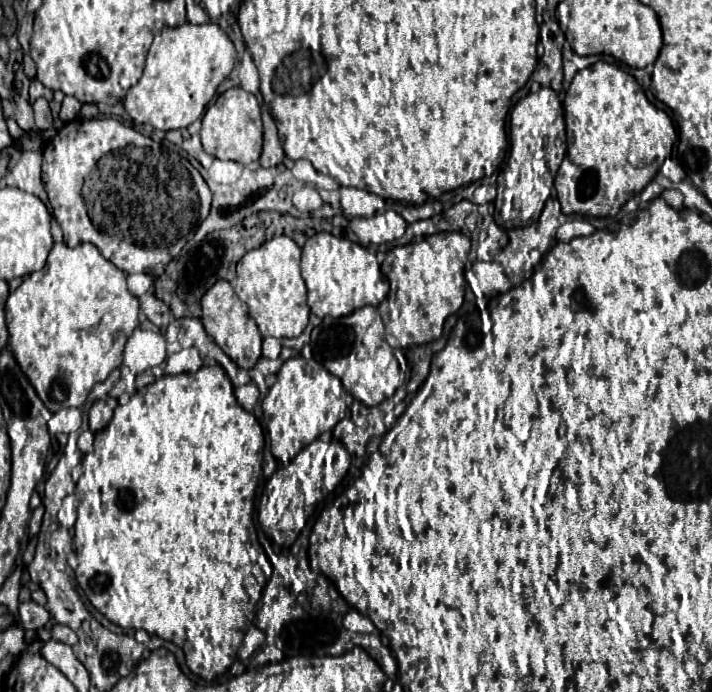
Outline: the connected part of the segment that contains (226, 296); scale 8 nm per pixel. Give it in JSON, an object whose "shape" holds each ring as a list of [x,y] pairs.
{"shape":[[[219,279],[203,297],[201,297],[201,323],[207,331],[207,335],[211,335],[215,339],[215,343],[219,343],[219,347],[243,369],[251,369],[257,359],[261,357],[261,333],[255,325],[255,321],[249,317],[247,305],[237,297],[237,293],[233,291],[229,281]]]}

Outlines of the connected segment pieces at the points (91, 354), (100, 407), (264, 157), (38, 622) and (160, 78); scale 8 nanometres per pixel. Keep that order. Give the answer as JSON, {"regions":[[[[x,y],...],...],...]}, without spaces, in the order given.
{"regions":[[[[55,243],[43,271],[29,275],[9,295],[5,303],[5,319],[9,329],[9,349],[21,371],[51,413],[65,407],[83,407],[91,387],[103,383],[109,373],[123,363],[123,347],[139,325],[139,301],[127,289],[125,273],[107,261],[91,243],[75,249]]],[[[105,397],[93,403],[93,407],[89,409],[89,429],[93,433],[101,431],[107,427],[107,423],[113,419],[113,411],[117,407],[117,399],[113,397]]],[[[263,111],[263,153],[259,157],[259,165],[277,167],[283,163],[283,159],[285,159],[285,153],[279,145],[277,127],[273,123],[273,117],[267,111]]],[[[21,603],[19,621],[23,623],[25,629],[41,629],[49,623],[49,619],[51,619],[51,613],[47,611],[47,607],[39,603]]],[[[183,23],[179,27],[165,27],[155,35],[147,53],[143,77],[127,91],[123,107],[133,121],[151,123],[159,131],[167,133],[173,129],[185,129],[205,113],[205,107],[213,99],[219,83],[233,71],[235,59],[235,45],[215,23]]]]}

